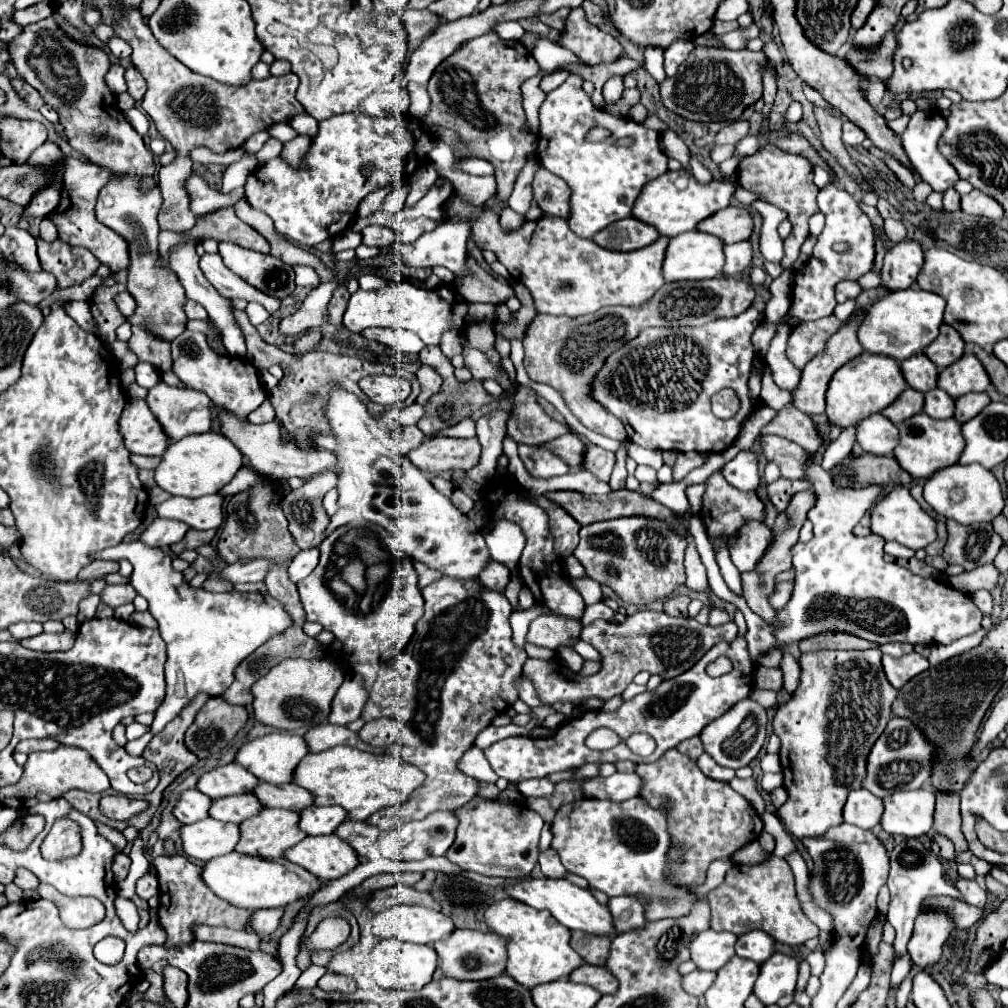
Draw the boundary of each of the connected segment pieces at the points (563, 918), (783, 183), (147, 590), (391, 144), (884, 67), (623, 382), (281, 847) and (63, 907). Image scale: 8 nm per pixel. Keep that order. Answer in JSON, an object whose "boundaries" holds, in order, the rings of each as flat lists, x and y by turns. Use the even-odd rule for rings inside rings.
{"boundaries":[[[531,878,531,880,523,880,523,882,517,882,517,884,505,886,505,894,509,898,515,898,519,902,529,904,531,908,549,910,557,918,557,922,561,922,569,930,583,930,583,932,589,932,589,934,611,934,611,936,615,936,609,908,601,906,589,890,583,890,569,880]],[[767,144,759,154,743,158,739,162,737,182,739,182,741,188,757,194,759,200,769,202,769,204,773,204,773,206,777,206,777,208,781,208,781,210,787,212,789,222,793,224,793,230,783,240,785,256,781,260,781,268,783,270,793,268,793,262,799,256,801,244,809,236,809,224,807,224,807,220,809,220,811,214,819,212,817,200,815,200,819,188,813,184,813,166,809,164,809,160,805,160,805,156,795,156,791,152,785,152,785,150,777,148,777,146,773,146,773,144]],[[133,542,117,544,101,552,93,552,91,556,91,560,121,558,127,558,133,564,131,584,149,602,149,612,159,622,161,638,167,644,167,696,155,712,155,720,151,724,153,736,159,734,165,724,173,720,177,712,199,692,221,696,231,686,235,668,255,648,265,644,269,638,287,632,289,624,293,624,285,606,281,606,273,596,267,600,261,594,243,594,235,590,227,594,213,594,203,588,191,588,183,580,183,574,171,568,171,556,159,548]],[[361,112,331,116,319,122,317,136,313,136,303,158,303,166,307,168,293,168,287,160,277,156,249,174,245,182,245,196,253,208,265,212,273,220,275,230,281,236,311,248,349,228,359,202,375,188,385,186,387,172,395,164,403,164,405,172,413,170,407,168,405,162,415,150,415,136,409,124,411,120,407,120,405,142,403,118,371,118],[367,162,375,166,369,180,365,180,359,172]],[[887,32,885,40,881,40,881,44,877,48,851,46,843,58,849,60,849,64,853,64,853,68,857,68,857,72,861,72,861,76,887,80,891,74,889,56,893,54,895,46,897,46,895,32]],[[749,308,745,310,741,316,737,318,723,318,723,320,713,320,701,328,647,328,643,330,635,340,631,340,629,344,625,344,623,348,619,348,617,352,613,352,607,362,605,362,605,368,603,372,597,374,597,380,595,380,595,398,605,404,605,408,615,414,619,420,623,420,623,424,627,426,627,438,643,448,655,448,655,450,677,450,677,452,689,452,689,450,695,450,695,452,721,452,725,448,729,448,733,444,733,440,737,438,737,434,741,432,741,424,747,416,751,416,751,412,755,410,751,406,751,400,749,400,749,390,747,390,747,380,749,380,749,372,751,372,751,360,753,360,753,344,751,344,751,336,755,332,755,328,761,324,763,320,763,312,755,310,755,308],[723,388,731,388,737,392,739,396,739,412,733,416,733,418,727,418,727,420,721,420,717,418,713,412,711,412,711,396]],[[263,808,257,816,243,820,239,826,241,840,237,842,235,850,239,854,279,860,287,848,295,846,307,836,297,828,297,820,297,812]],[[39,884,37,892,57,905,61,920,69,928,86,929,105,916,103,904,94,897,66,897,49,884]]]}

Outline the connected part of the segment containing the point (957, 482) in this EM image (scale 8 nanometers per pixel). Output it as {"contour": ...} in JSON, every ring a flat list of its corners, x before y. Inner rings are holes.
{"contour":[[953,464,947,468,937,470,931,474,923,486,925,502,945,518,951,518,959,524,977,524,977,522,991,522,1003,510,1003,494,997,478,991,470,983,468,981,464]]}

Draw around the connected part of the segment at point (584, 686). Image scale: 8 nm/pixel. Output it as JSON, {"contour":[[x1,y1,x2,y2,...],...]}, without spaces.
{"contour":[[637,610,633,616,627,616,625,622,615,624,604,619,597,619,589,625,583,626,580,639,591,644,601,654,601,670,593,676,581,676,571,672,561,662,543,662,543,660,528,658,523,664,523,676,533,684,539,700,543,704,555,702,573,702,579,704,587,698,601,698,609,700,633,682,633,676,641,670,651,674,661,674,665,680,679,676,687,668,691,668,711,646,717,642,731,642,737,638,735,622,727,622,723,626,701,626,697,620,691,618,673,618,665,612,657,610]]}

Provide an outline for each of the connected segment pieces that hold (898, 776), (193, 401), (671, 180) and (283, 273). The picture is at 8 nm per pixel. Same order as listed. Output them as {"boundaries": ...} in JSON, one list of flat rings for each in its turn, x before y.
{"boundaries":[[[893,716,885,732,879,736,879,740,873,744,869,752,867,776,863,780,863,788,867,788,871,794,879,798,885,798,899,790,919,790,929,782,931,754,933,750,923,738,923,734,909,720]],[[159,382,157,386,153,386,147,394,147,406,153,410,155,418,159,420,159,424,163,424,165,434,169,436,169,440,181,440,183,436,189,434,203,434,203,432,211,432,211,412,209,412,209,404,211,400,197,390,191,388,173,388,167,386,165,382]],[[677,170,677,172,667,172,641,190,639,198,635,200,633,206,633,218,657,228,659,236,677,236,687,230,695,230,697,222,705,220,707,216,715,214,717,210,729,206,729,200,733,196,735,188,729,178,723,180,713,180,711,184,699,184,691,172,687,170]],[[219,242,219,254,231,272,269,296,285,298,295,290,293,268,271,254,249,252,229,242]]]}

